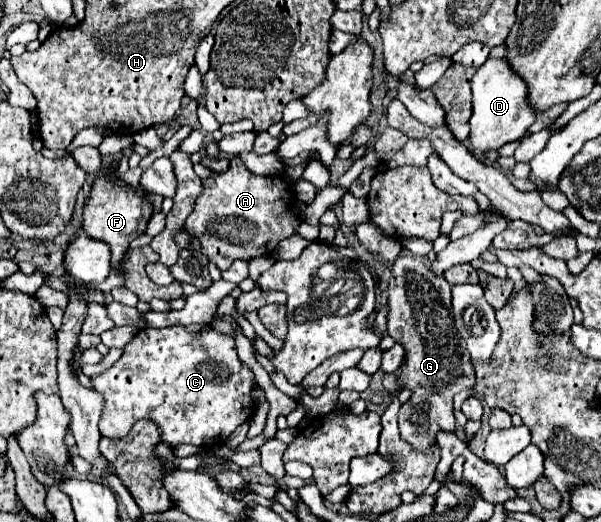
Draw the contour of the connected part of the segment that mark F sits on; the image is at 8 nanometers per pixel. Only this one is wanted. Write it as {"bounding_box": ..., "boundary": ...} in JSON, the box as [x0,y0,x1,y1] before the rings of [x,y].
{"bounding_box":[83,177,153,269],"boundary":[[[97,177],[91,189],[91,195],[85,203],[83,209],[83,229],[91,239],[103,241],[109,245],[111,249],[111,269],[119,269],[121,261],[129,249],[129,243],[133,239],[137,239],[139,235],[145,233],[147,221],[153,213],[151,205],[147,201],[139,201],[141,195],[137,189],[129,187],[129,185],[111,185],[111,181],[107,181],[105,177]]]}

